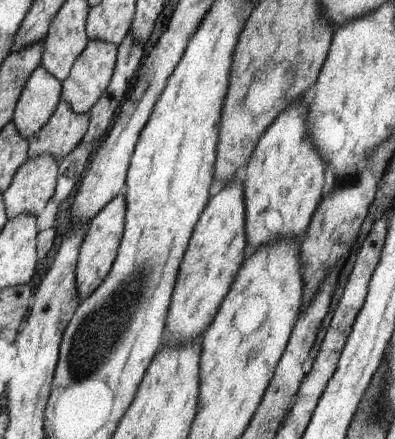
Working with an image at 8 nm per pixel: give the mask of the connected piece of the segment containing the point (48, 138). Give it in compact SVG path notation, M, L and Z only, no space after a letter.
M60 99L56 110L29 142L27 155L36 158L43 154L52 155L59 162L89 135L88 114L78 114L64 100Z

